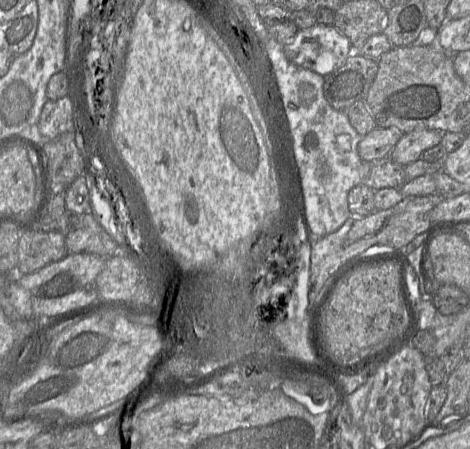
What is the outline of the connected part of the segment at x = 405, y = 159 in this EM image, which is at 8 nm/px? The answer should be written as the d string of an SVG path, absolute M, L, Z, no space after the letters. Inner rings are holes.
M434 129L414 130L404 133L389 157L397 164L406 166L421 158L422 153L440 144L445 132Z

